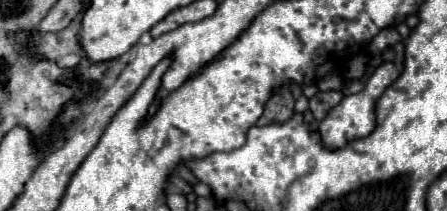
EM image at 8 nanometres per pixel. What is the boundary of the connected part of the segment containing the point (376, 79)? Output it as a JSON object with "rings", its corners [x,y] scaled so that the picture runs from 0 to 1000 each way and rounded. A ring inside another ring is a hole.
{"rings":[[[857,294],[857,303],[830,351],[830,370],[821,379],[817,417],[812,417],[803,445],[781,445],[781,455],[772,455],[749,512],[740,512],[736,540],[732,540],[732,550],[718,569],[718,588],[714,588],[714,635],[718,635],[718,654],[723,654],[723,682],[727,682],[732,701],[763,701],[763,692],[772,692],[781,664],[821,645],[821,635],[834,616],[834,597],[839,597],[839,483],[843,483],[843,464],[857,445],[857,427],[861,427],[866,408],[875,408],[875,398],[888,379],[888,360],[893,360],[893,332],[884,322],[884,303],[879,303],[879,294]]]}

